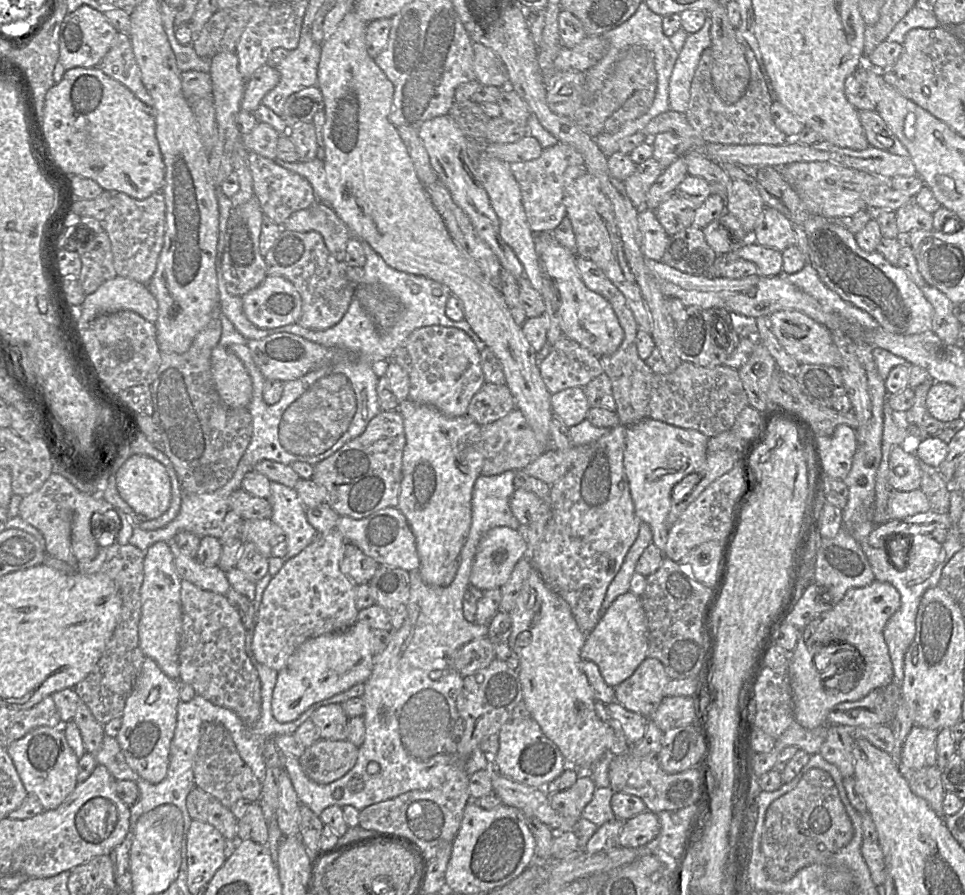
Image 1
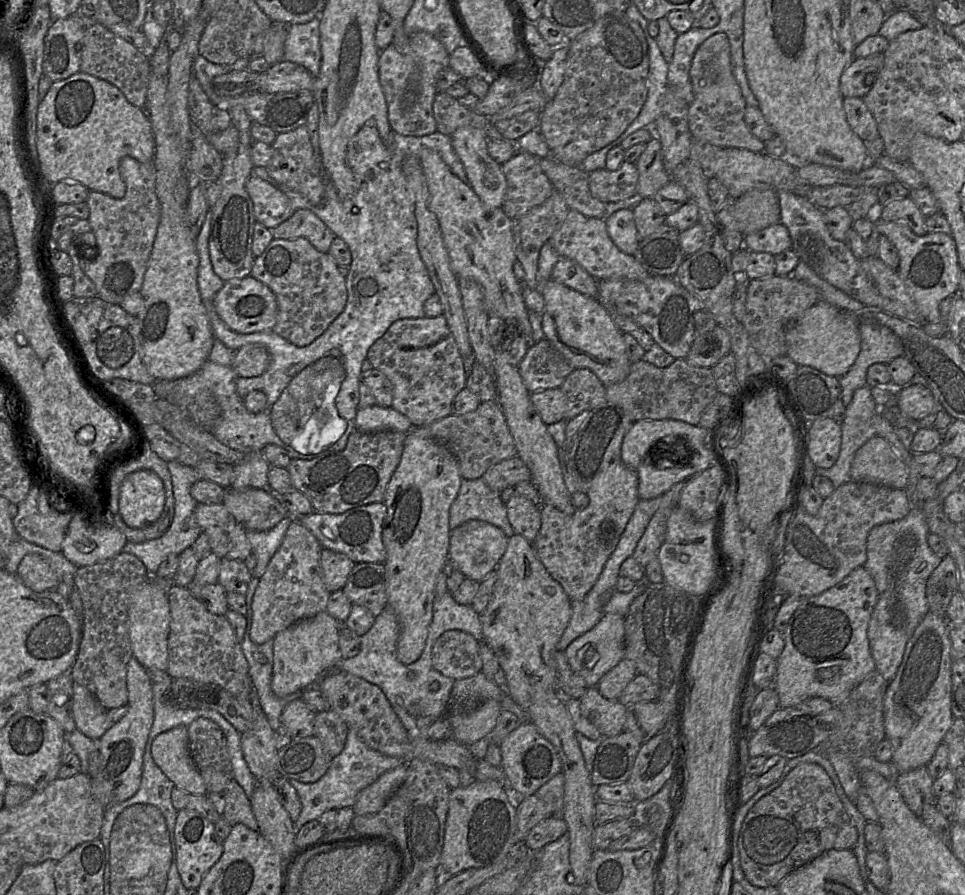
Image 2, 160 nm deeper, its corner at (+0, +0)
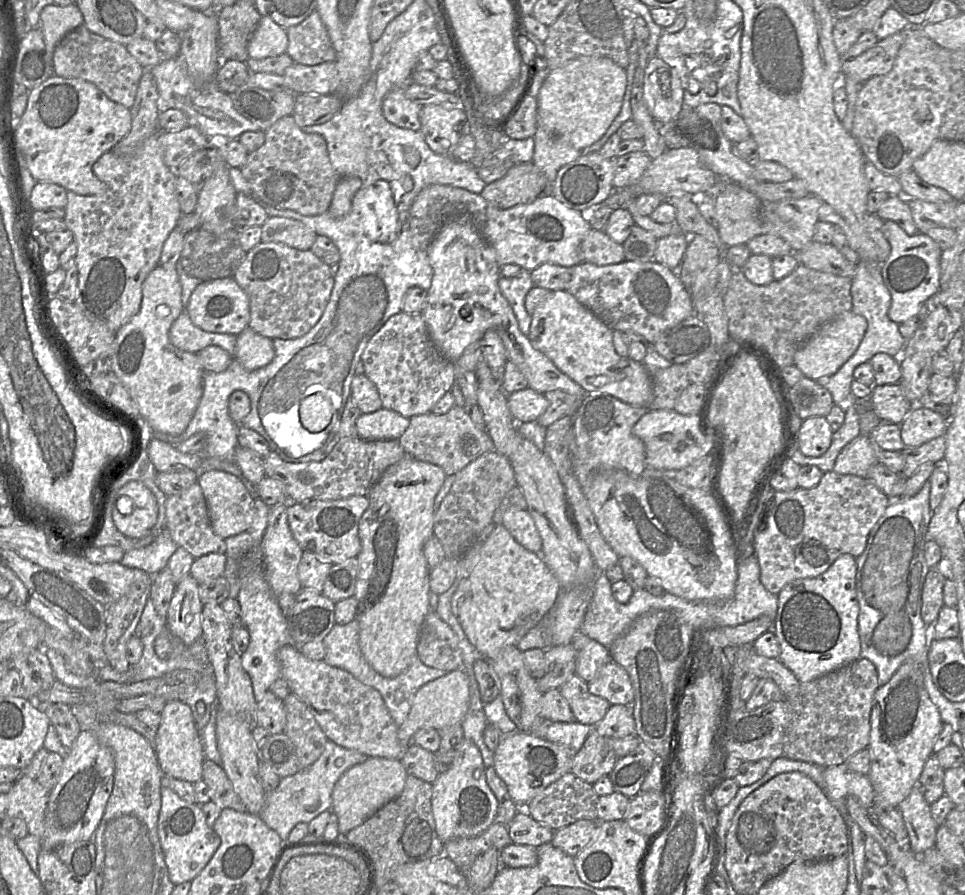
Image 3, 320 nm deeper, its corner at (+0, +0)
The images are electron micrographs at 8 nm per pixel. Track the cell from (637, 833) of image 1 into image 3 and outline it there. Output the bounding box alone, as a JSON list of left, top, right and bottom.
[550,820,598,857]

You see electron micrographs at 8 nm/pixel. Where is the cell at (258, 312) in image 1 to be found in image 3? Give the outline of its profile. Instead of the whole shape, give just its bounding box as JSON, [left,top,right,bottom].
[186,277,249,336]

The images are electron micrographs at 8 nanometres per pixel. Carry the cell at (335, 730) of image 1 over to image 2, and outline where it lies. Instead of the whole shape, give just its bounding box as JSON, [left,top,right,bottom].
[280,698,315,737]

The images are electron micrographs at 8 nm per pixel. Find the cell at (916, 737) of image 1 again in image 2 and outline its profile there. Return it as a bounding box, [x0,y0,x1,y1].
[896,766,937,817]

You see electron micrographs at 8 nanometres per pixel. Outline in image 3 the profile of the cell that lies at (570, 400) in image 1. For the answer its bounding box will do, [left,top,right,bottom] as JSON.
[507,388,548,423]

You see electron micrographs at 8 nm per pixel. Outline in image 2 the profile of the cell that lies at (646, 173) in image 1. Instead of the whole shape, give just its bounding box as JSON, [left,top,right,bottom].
[588,161,638,202]

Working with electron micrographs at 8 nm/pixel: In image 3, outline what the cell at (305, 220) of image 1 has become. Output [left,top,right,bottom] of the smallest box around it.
[261,217,316,250]

